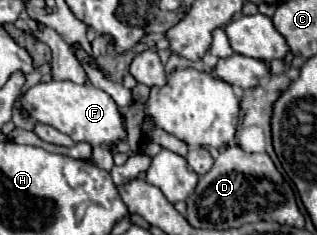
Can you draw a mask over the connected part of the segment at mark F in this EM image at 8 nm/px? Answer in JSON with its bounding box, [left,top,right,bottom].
[22,82,128,146]

